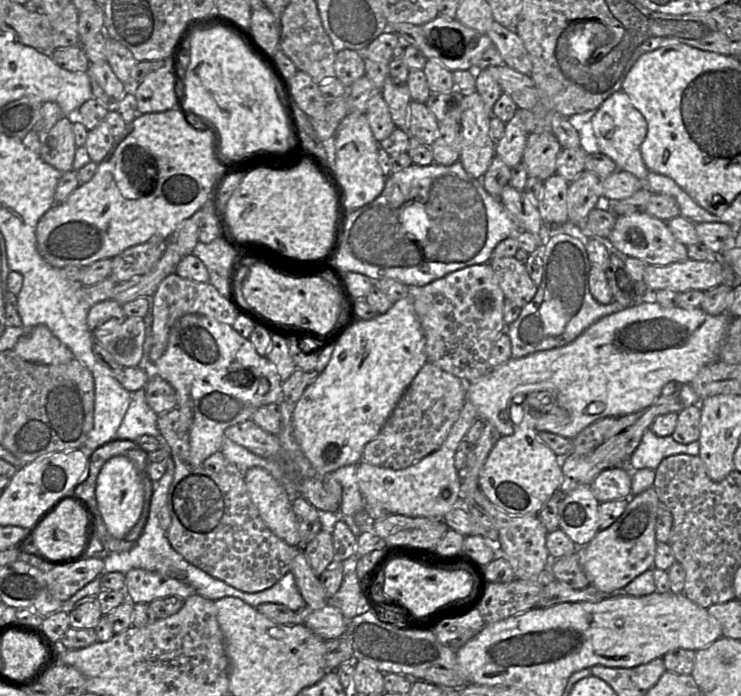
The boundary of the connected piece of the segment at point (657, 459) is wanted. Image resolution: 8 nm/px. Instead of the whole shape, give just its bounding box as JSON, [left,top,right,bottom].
[628,428,698,471]

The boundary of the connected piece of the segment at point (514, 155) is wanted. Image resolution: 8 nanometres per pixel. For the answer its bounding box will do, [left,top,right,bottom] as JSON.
[495,117,528,168]

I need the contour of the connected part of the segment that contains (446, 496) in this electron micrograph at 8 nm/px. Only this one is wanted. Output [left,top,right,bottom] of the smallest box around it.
[357,399,478,519]

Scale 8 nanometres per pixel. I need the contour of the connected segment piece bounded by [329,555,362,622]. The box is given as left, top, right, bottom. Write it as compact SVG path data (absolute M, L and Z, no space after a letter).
M354 555L344 560L343 581L338 592L329 598L329 603L336 605L343 613L347 622L354 618L362 608L362 593L360 580L356 573L356 559Z

